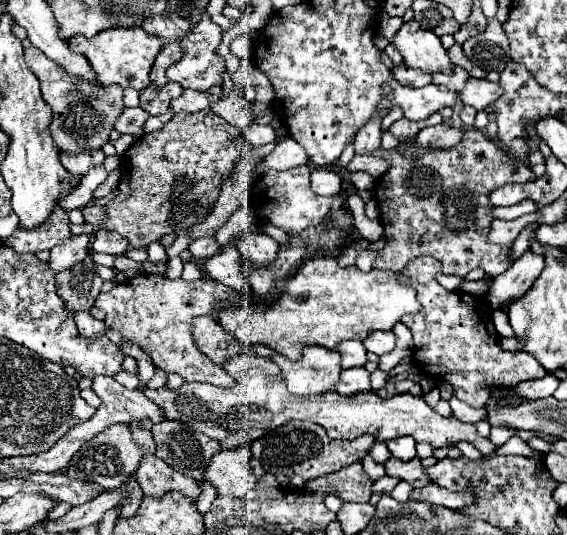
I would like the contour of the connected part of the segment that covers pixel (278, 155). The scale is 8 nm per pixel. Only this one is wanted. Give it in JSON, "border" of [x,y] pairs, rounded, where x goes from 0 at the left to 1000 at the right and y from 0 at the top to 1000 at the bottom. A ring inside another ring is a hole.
{"border":[[[503,256],[492,264],[492,271],[485,275],[481,286],[474,286],[464,301],[464,308],[453,312],[450,335],[471,320],[471,316],[489,316],[489,320],[503,320],[503,316],[517,316],[524,308],[541,308],[545,293],[534,279],[534,271],[527,264],[520,264],[517,256]]]}

